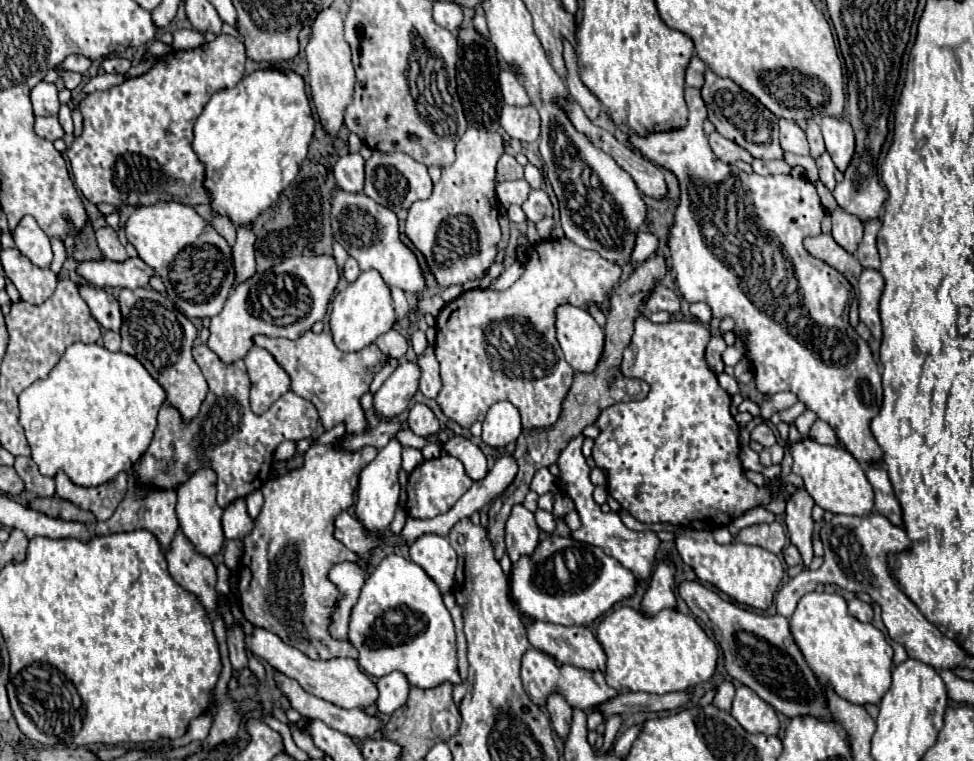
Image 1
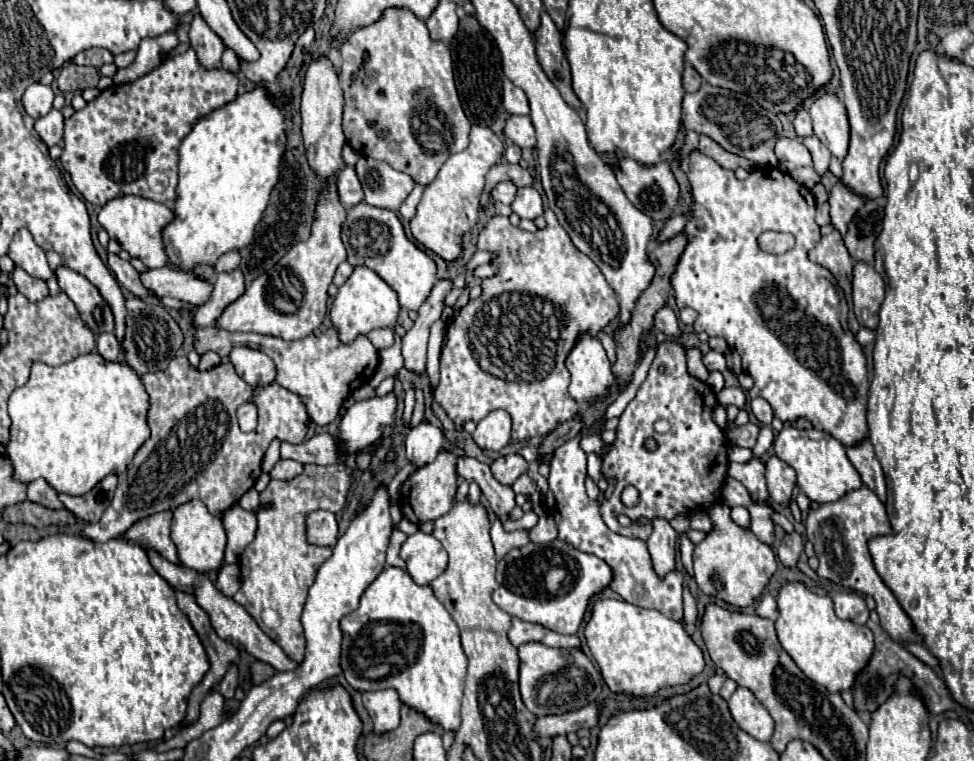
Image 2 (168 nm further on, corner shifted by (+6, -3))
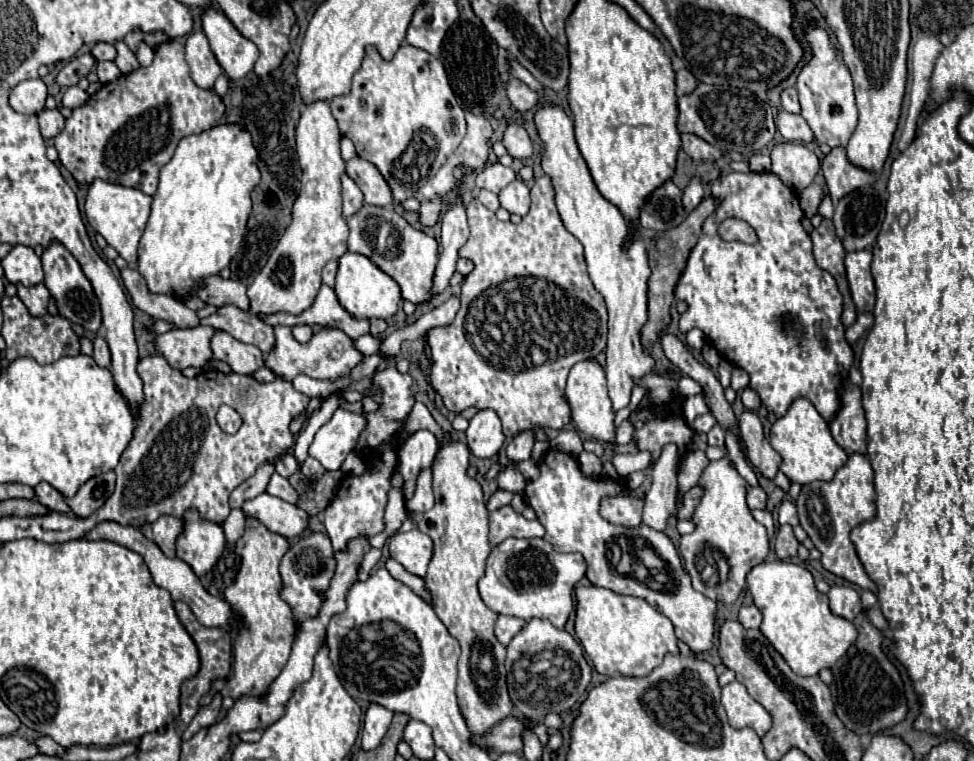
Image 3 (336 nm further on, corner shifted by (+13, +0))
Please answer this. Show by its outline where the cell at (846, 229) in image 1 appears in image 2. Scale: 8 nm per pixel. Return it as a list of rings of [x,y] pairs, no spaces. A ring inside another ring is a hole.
[[[838,181],[830,193],[830,217],[832,217],[832,227],[836,227],[842,235],[846,235],[850,217],[864,205],[864,197],[850,191],[842,181]]]

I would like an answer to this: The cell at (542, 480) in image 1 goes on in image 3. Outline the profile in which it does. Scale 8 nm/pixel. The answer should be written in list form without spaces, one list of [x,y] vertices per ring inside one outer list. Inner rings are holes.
[[[509,466],[505,472],[499,472],[497,482],[499,482],[501,490],[509,490],[513,494],[521,494],[525,490],[525,484],[527,484],[523,474],[515,466]]]

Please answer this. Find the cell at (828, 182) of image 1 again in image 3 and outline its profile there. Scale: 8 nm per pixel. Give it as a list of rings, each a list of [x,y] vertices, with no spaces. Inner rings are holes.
[[[779,108],[777,128],[783,134],[783,138],[789,140],[789,142],[803,142],[803,144],[811,146],[813,140],[815,140],[811,128],[807,126],[807,122],[801,114],[789,114],[789,112]]]

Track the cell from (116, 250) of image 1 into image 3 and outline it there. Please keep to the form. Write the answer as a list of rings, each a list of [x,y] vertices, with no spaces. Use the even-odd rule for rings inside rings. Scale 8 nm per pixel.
[[[123,268],[119,272],[121,272],[123,286],[131,294],[131,300],[139,310],[147,312],[153,318],[169,320],[179,328],[193,328],[199,324],[197,314],[177,298],[165,294],[151,294],[151,290],[147,290],[147,282],[143,282],[143,276],[137,270]]]

